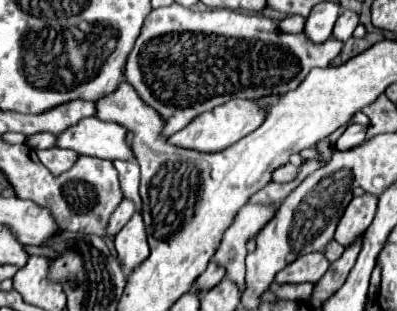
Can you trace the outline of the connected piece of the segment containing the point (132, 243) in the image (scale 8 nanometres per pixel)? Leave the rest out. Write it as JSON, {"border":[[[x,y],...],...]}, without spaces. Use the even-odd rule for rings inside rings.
{"border":[[[139,214],[131,216],[125,228],[115,236],[115,248],[125,274],[131,274],[131,268],[139,266],[147,258],[149,246],[147,246],[143,218]]]}

